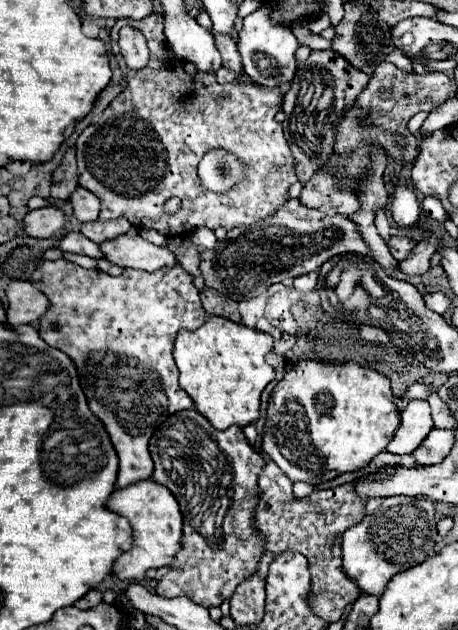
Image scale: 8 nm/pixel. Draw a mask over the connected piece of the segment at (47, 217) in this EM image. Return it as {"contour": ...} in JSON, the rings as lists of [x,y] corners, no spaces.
{"contour":[[[55,204],[31,210],[25,216],[25,234],[35,238],[51,238],[65,228],[65,212]]]}

